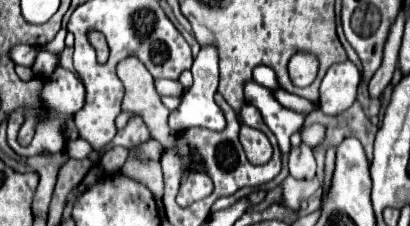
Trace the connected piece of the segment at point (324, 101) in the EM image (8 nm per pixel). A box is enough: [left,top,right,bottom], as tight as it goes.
[318,62,360,114]

